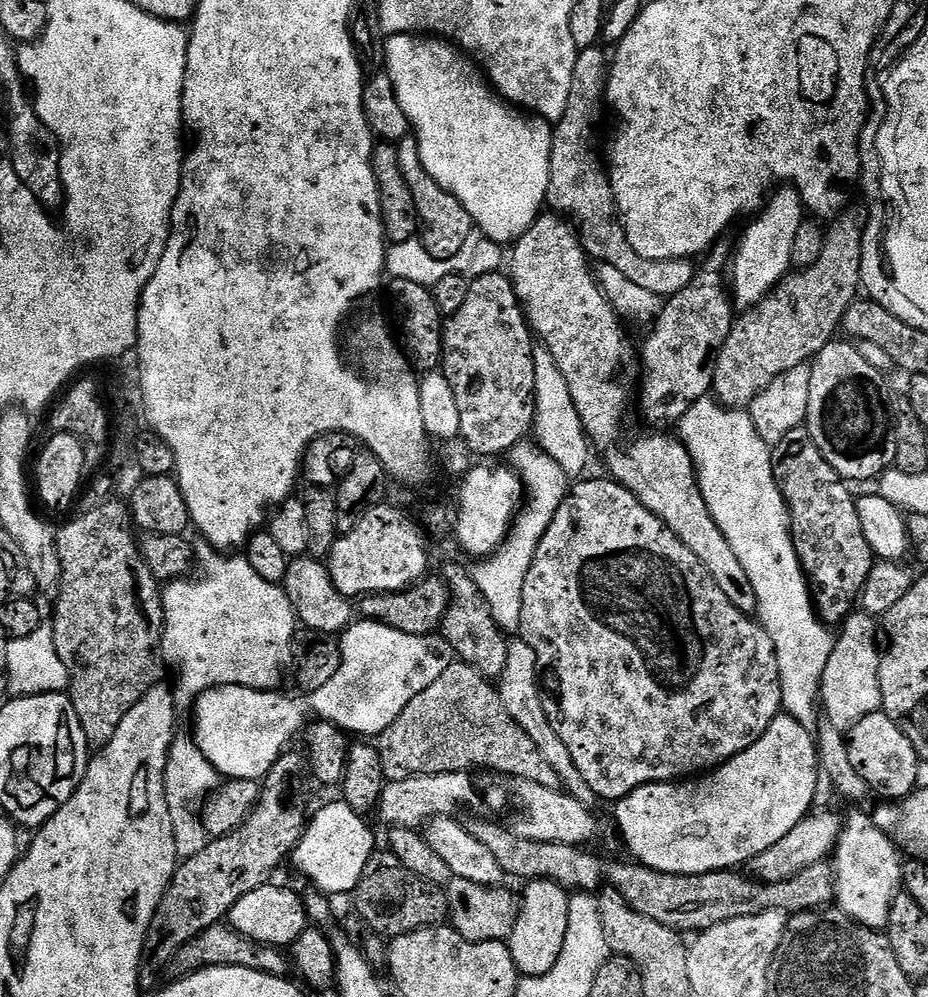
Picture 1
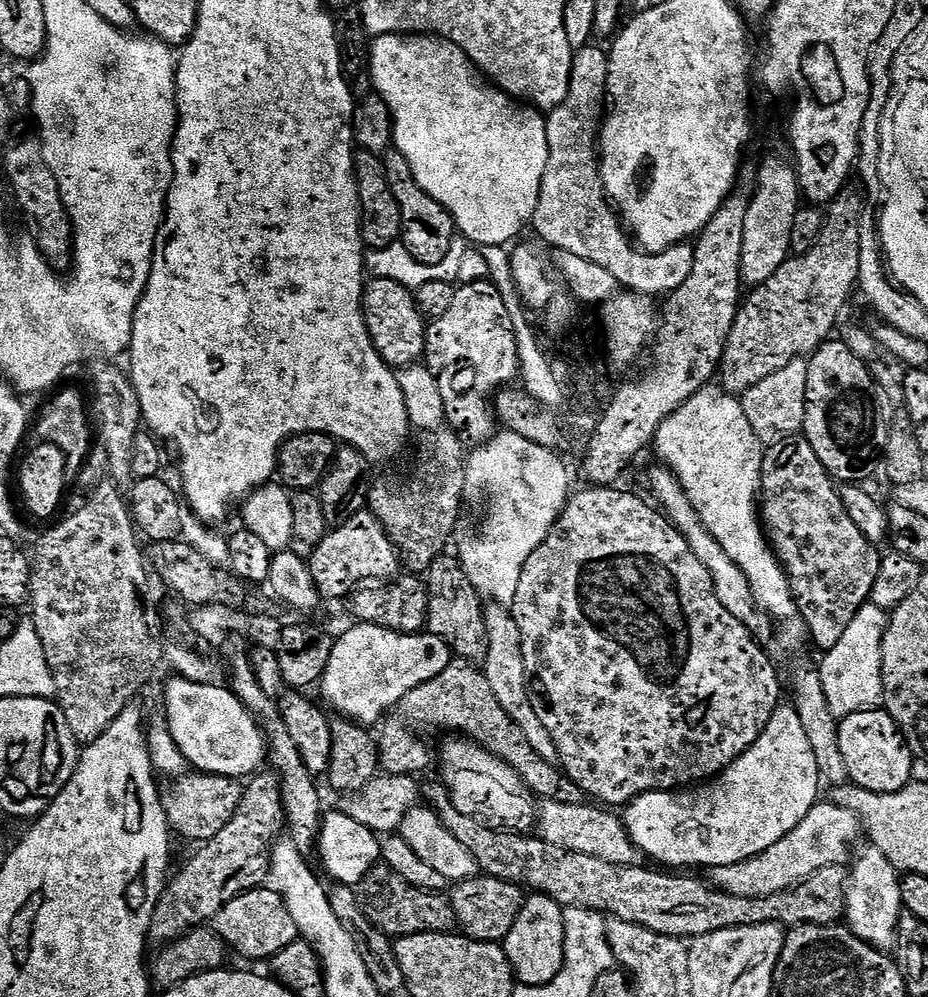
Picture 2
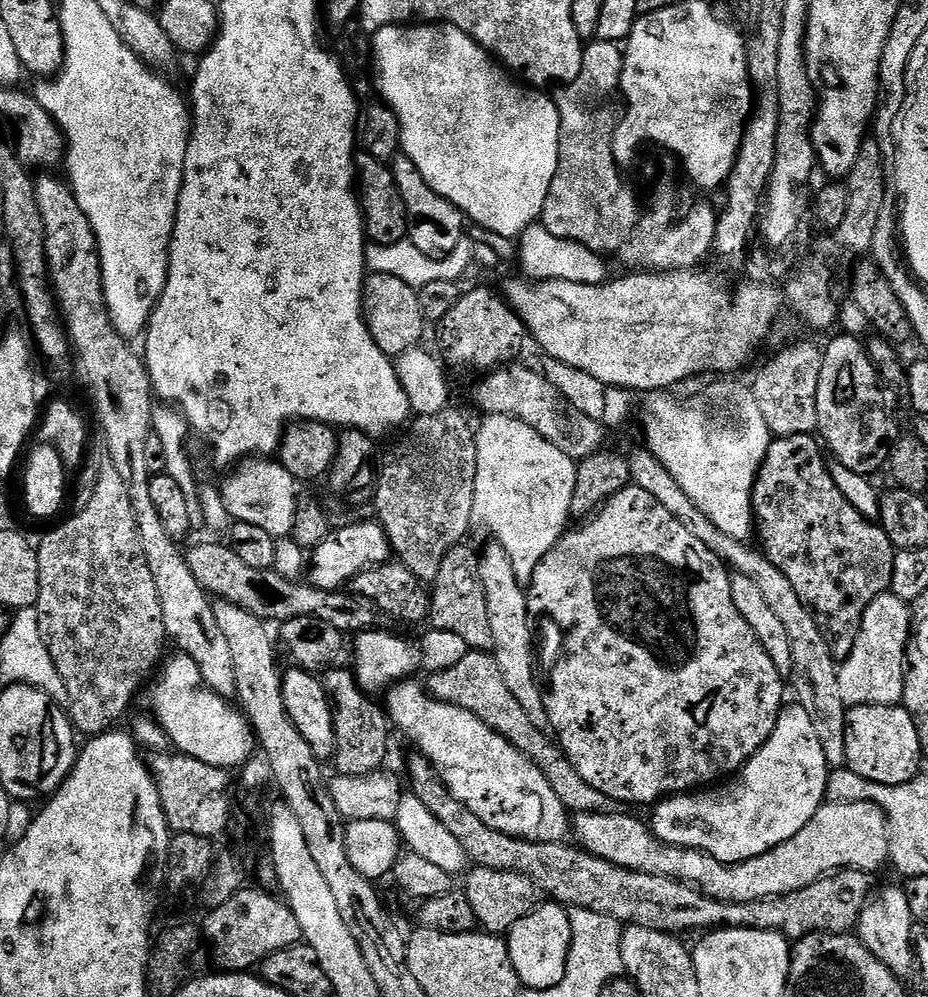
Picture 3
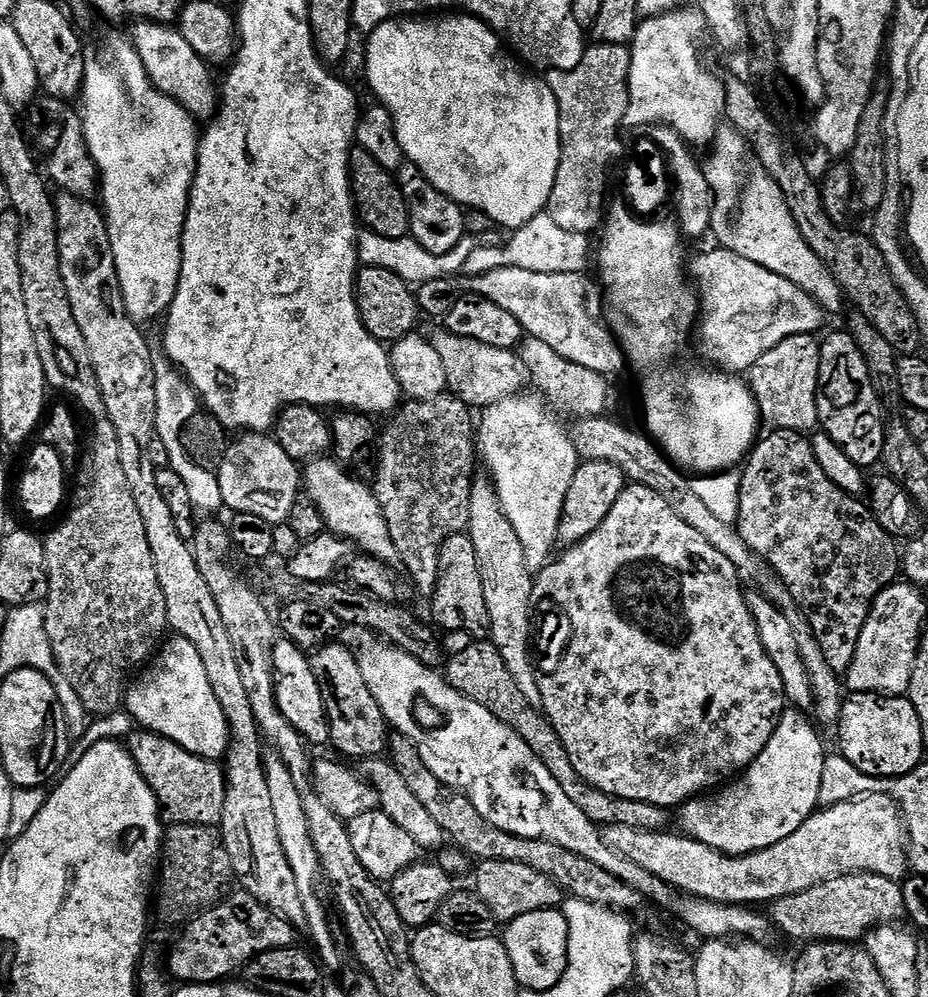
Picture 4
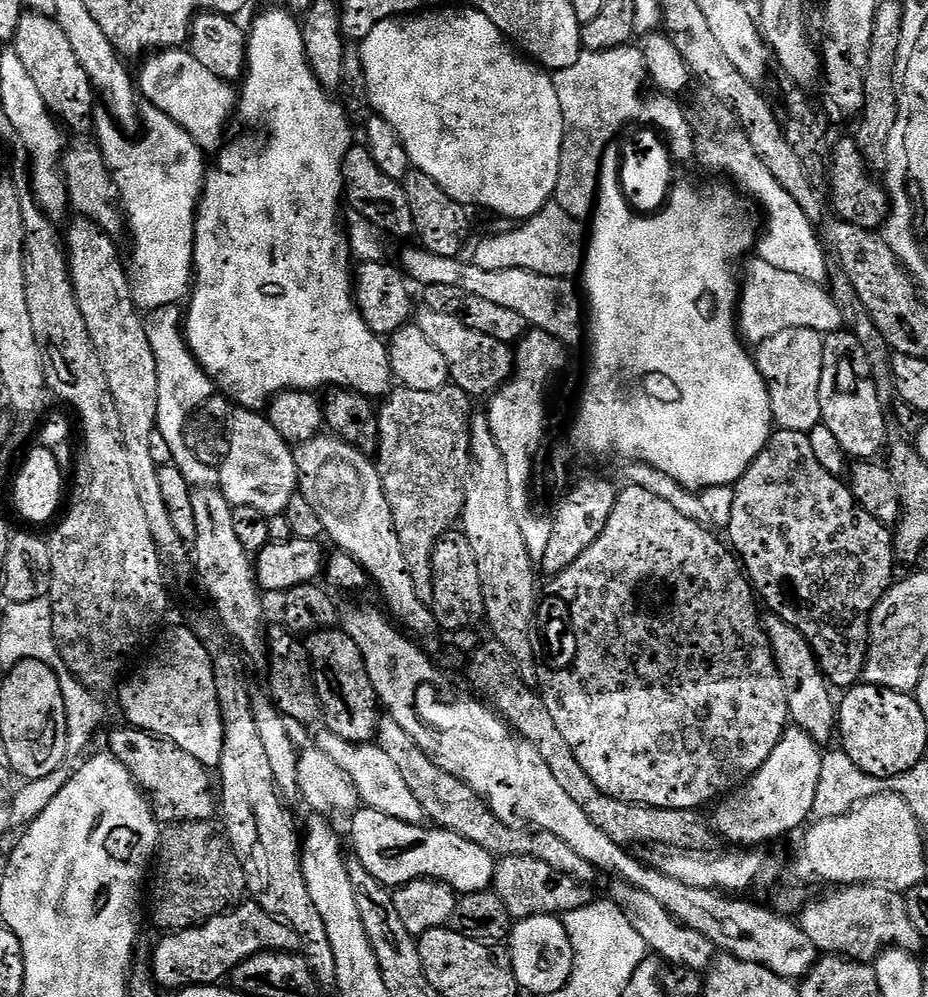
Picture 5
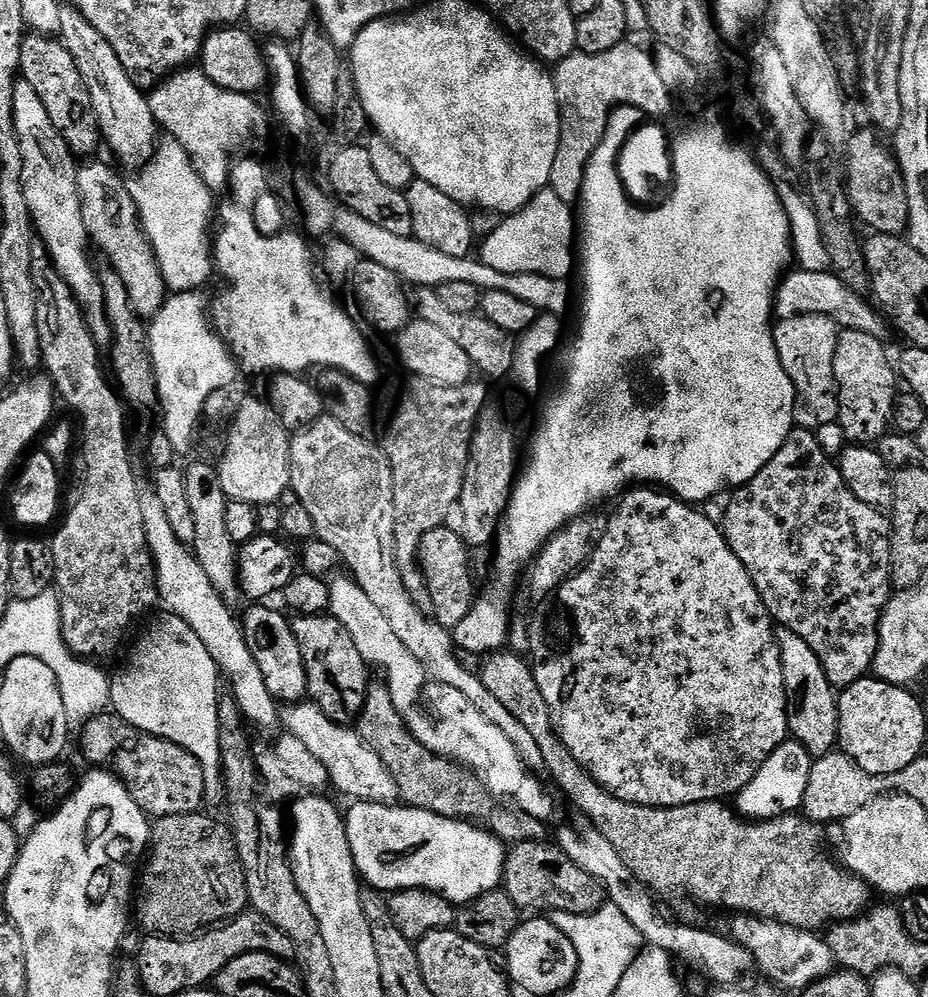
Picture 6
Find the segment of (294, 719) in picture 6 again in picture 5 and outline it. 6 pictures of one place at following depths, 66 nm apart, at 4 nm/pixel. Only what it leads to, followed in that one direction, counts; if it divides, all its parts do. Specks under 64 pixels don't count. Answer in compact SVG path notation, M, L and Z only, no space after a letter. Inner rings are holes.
M320 730L314 744L322 750L322 754L326 754L326 758L330 758L342 770L343 774L346 774L346 778L360 795L360 803L363 807L373 808L402 822L425 823L426 817L422 805L418 803L418 798L414 798L414 793L411 792L410 786L406 786L398 766L394 766L394 761L386 755L386 750L382 750L379 744L375 742L354 744L343 741L327 730Z

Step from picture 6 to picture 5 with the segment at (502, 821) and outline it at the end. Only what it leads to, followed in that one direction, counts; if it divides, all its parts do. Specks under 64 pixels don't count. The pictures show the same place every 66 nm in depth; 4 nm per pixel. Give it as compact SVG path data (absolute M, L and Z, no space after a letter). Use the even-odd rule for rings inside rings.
M384 714L379 717L374 740L382 750L386 750L386 755L394 761L394 766L398 766L406 786L410 786L414 798L418 798L418 803L422 805L425 817L435 827L450 830L474 842L474 846L482 846L482 850L489 852L493 858L506 856L538 858L554 866L559 875L572 876L581 882L592 882L592 879L598 876L598 870L590 862L586 862L586 858L574 854L574 850L570 850L570 846L566 846L566 842L562 842L558 834L529 830L527 827L513 826L498 819L469 784L439 768L431 756L424 753L416 745L414 738L410 738L410 734L406 734L391 716Z

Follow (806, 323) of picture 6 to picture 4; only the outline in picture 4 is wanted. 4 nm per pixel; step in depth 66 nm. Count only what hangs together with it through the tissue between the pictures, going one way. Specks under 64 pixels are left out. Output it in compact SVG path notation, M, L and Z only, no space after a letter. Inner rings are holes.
M792 335L774 350L768 351L752 367L748 380L761 417L766 420L770 418L779 431L806 434L819 425L817 398L821 372L820 345L819 339L813 335Z

